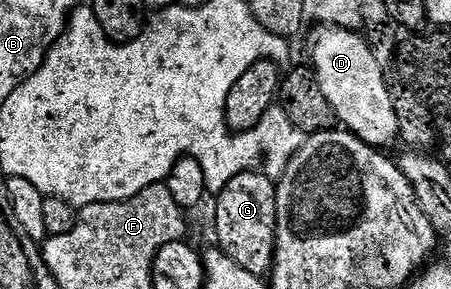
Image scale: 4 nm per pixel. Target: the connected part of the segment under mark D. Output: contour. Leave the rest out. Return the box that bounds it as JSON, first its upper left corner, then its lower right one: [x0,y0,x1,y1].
[309,25,399,148]

